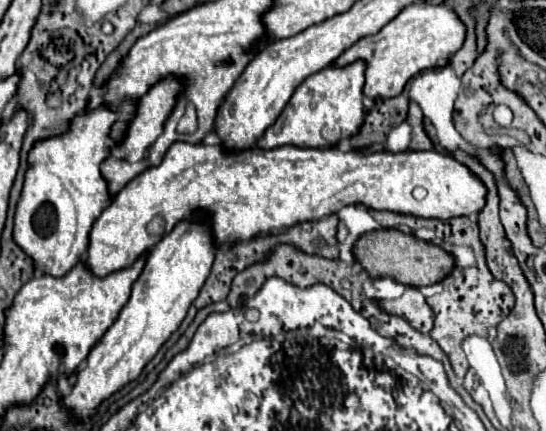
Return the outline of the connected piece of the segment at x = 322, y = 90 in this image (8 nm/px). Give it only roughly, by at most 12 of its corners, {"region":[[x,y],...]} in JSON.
{"region":[[364,61],[306,77],[260,149],[332,147],[364,125]]}

